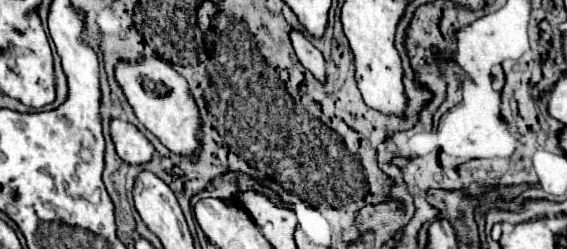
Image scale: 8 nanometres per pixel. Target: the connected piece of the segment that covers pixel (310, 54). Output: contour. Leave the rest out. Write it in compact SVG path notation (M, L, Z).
M289 30L291 36L291 44L295 48L295 54L299 58L299 62L313 72L315 78L325 80L325 58L321 56L321 52L303 36L303 32L299 30Z

